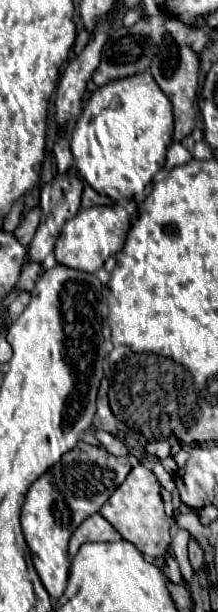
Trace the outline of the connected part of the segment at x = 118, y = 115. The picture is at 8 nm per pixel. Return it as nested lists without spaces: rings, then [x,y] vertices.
[[[149,71],[139,75],[129,75],[123,79],[115,79],[97,91],[83,106],[81,119],[75,123],[71,133],[71,153],[75,159],[75,167],[83,181],[87,181],[97,193],[106,194],[114,202],[119,203],[127,198],[142,197],[145,185],[153,181],[153,177],[163,169],[167,147],[173,141],[174,118],[171,117],[171,101],[163,95],[155,79]]]

